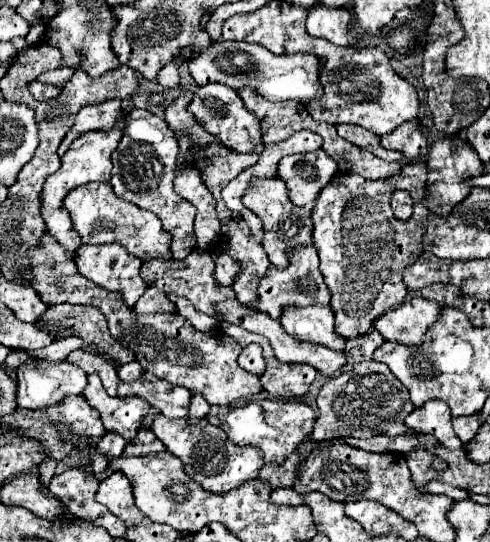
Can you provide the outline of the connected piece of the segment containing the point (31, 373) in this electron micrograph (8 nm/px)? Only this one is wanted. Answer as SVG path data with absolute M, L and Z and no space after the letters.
M50 361L42 365L22 365L22 369L16 371L18 375L18 391L16 391L16 401L18 407L24 409L48 409L58 403L62 403L64 397L68 395L82 395L86 387L86 373L70 363L64 361Z

